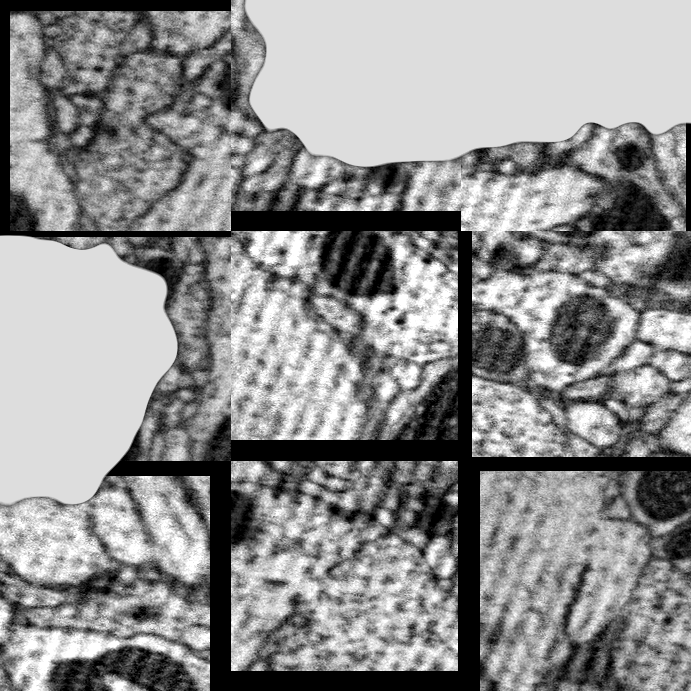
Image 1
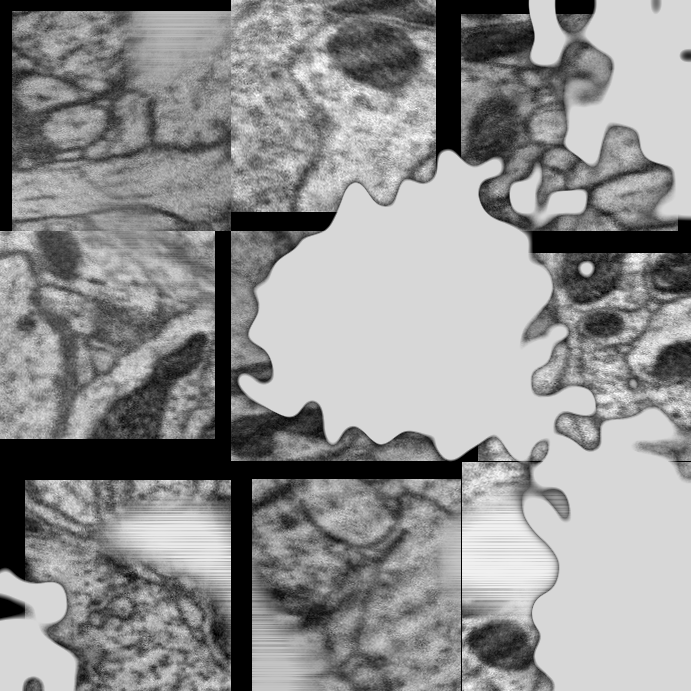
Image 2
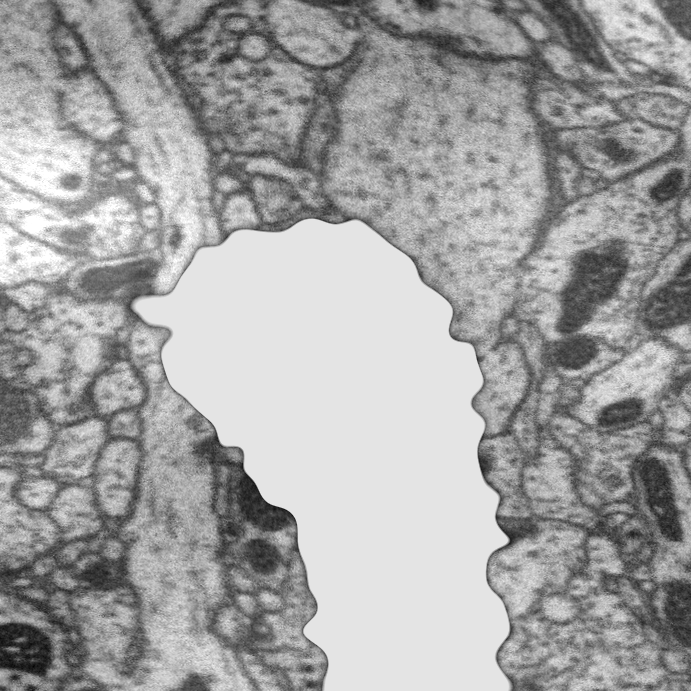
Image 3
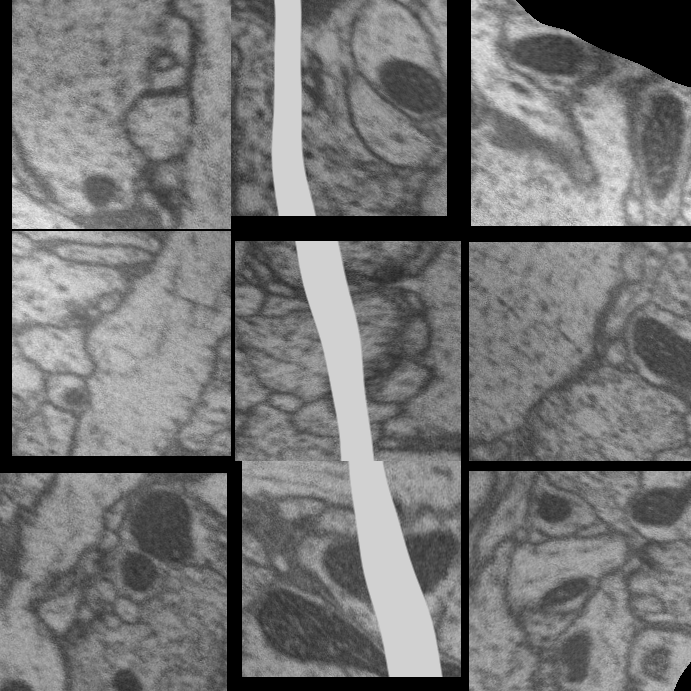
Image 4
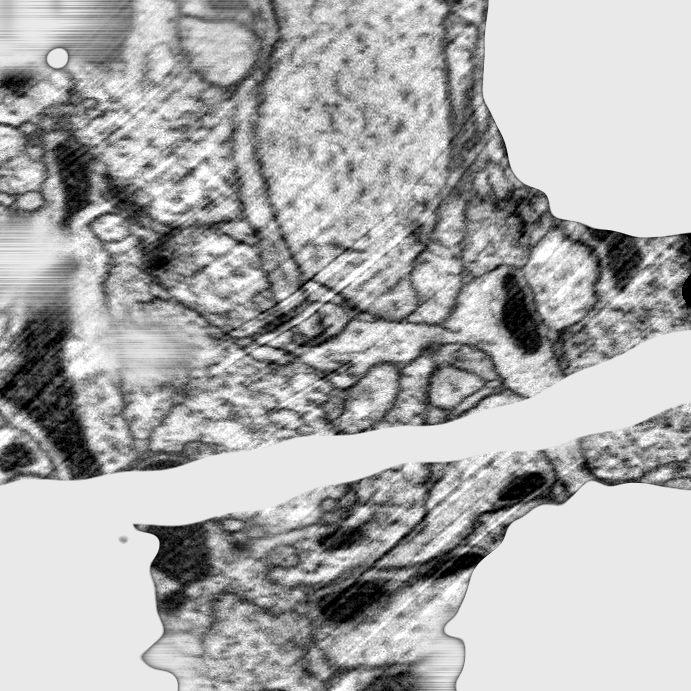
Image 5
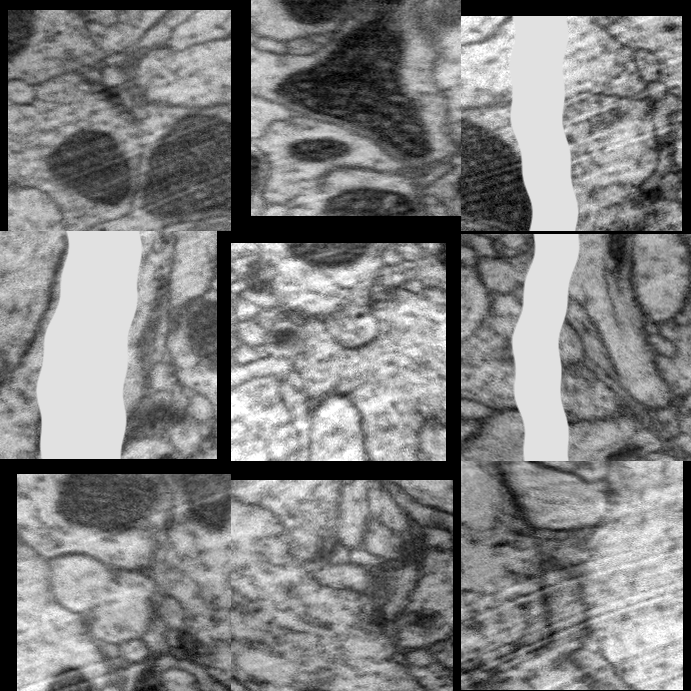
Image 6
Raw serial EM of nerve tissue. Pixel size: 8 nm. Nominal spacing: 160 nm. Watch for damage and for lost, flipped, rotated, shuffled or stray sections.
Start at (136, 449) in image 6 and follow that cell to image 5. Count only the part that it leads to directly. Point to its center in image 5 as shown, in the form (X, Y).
(493, 310)

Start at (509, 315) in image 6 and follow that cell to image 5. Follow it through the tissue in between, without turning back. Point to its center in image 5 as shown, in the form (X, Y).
(449, 387)

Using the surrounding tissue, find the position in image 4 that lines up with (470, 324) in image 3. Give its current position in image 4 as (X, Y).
(486, 425)

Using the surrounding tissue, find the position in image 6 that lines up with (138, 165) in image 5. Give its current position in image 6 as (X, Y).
(225, 621)

